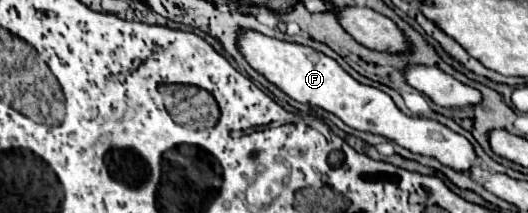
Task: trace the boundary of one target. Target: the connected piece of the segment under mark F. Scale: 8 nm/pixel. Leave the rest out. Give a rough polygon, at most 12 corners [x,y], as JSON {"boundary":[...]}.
{"boundary":[[241,32],[253,70],[297,102],[469,174],[471,142],[403,114],[313,48]]}

